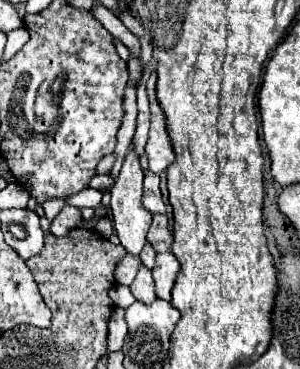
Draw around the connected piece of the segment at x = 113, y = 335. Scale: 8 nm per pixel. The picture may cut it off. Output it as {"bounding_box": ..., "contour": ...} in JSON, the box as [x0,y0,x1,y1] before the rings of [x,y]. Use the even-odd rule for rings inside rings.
{"bounding_box":[108,308,128,352],"contour":[[[114,308],[110,322],[108,322],[108,352],[122,348],[122,342],[126,338],[126,330],[128,330],[128,324],[124,320],[124,310]]]}

